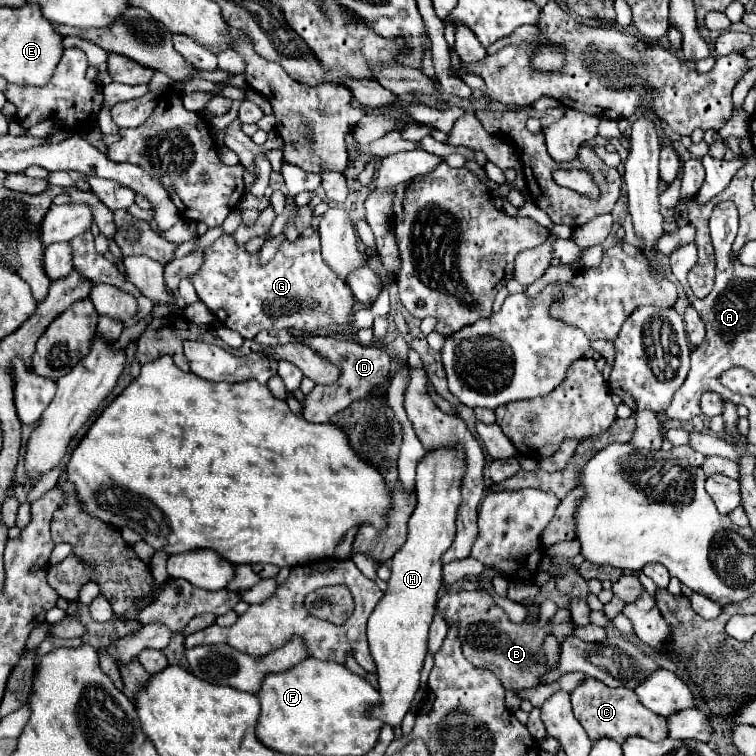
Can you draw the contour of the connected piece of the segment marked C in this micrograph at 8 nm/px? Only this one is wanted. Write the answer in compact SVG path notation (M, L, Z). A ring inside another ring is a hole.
M587 677L587 679L583 679L581 685L577 685L571 691L571 705L573 705L573 713L575 713L577 721L583 725L589 739L611 737L617 743L623 743L629 735L641 735L649 741L661 741L667 737L665 717L659 717L659 715L651 713L647 707L643 707L639 703L637 695L627 687L611 689L611 687L603 685L601 681Z

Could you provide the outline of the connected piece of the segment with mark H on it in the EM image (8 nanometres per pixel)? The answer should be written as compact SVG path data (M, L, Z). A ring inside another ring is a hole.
M437 449L427 453L419 465L417 465L417 507L409 519L409 535L407 541L403 543L403 549L395 553L391 559L391 577L389 577L389 587L383 595L383 599L377 603L373 609L369 623L367 623L367 639L369 639L369 649L371 657L377 667L377 683L379 683L379 695L381 703L373 705L369 709L369 715L383 721L385 725L399 727L405 713L411 707L411 701L419 689L419 673L423 667L423 659L427 653L427 633L429 625L435 615L435 603L437 603L437 593L441 587L441 555L449 549L453 537L455 537L455 513L461 503L461 479L463 479L463 453L459 449Z

